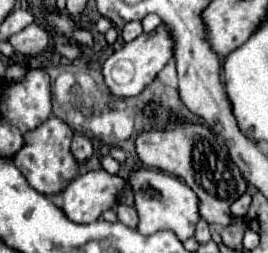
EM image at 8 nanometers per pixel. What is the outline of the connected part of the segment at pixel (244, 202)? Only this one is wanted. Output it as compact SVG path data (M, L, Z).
M248 193L242 195L240 199L236 199L236 201L232 203L232 207L230 207L232 217L244 217L246 211L248 211L248 207L250 207L250 203L252 203L252 197L250 197Z

